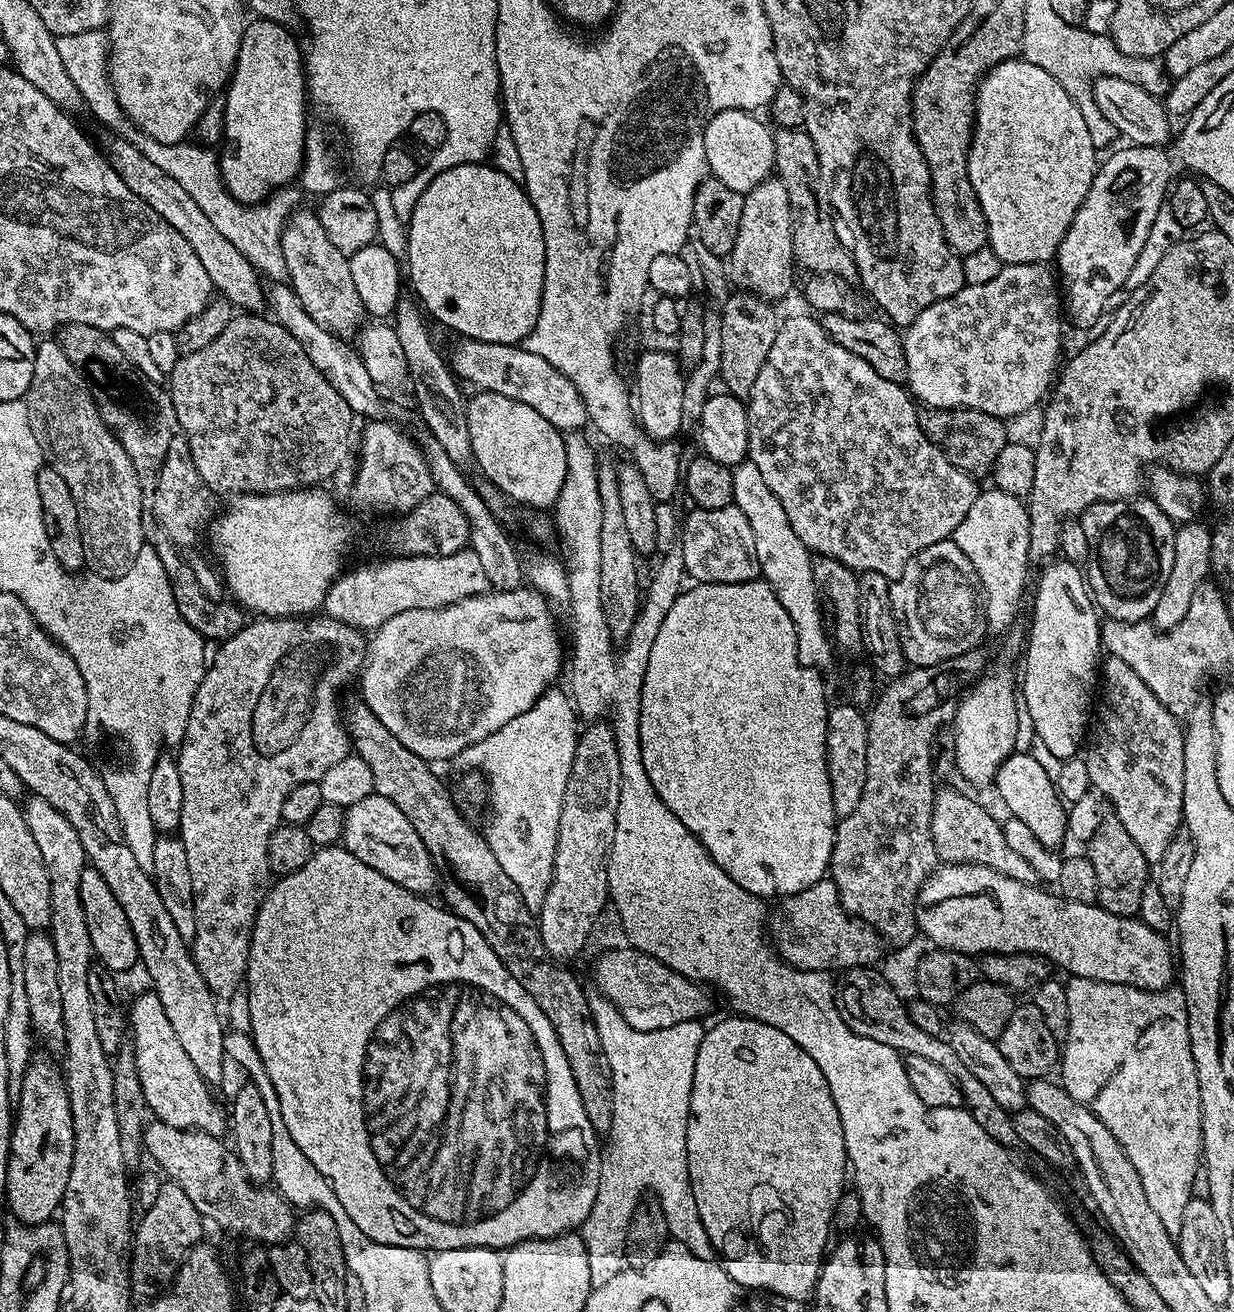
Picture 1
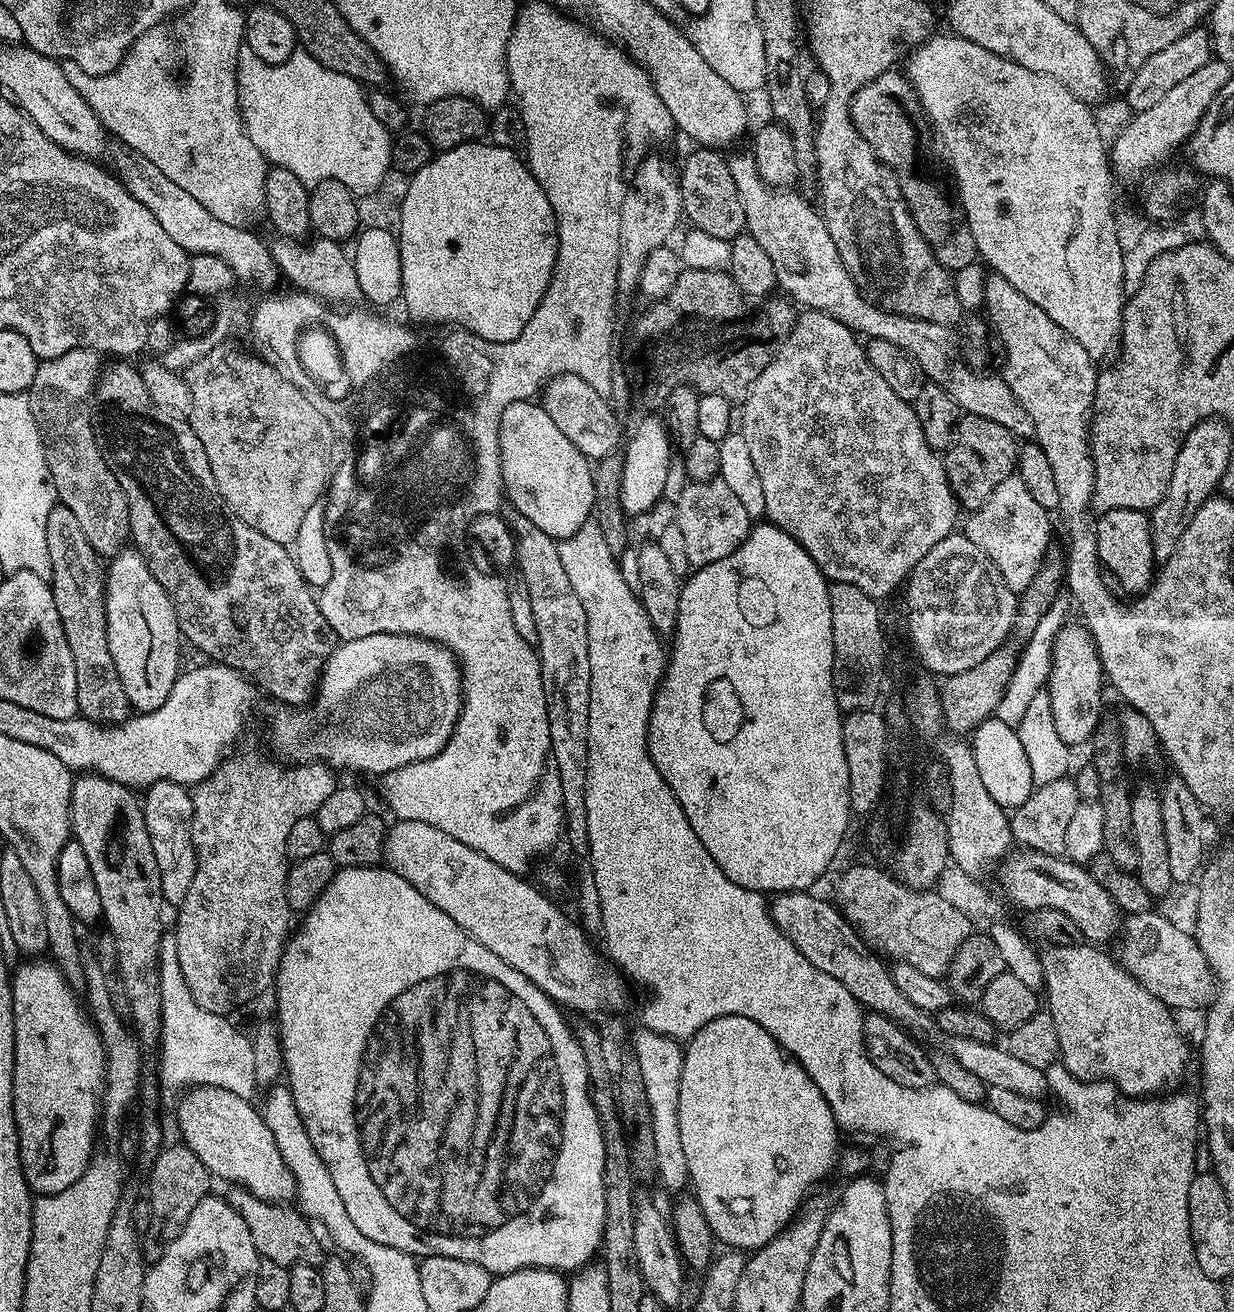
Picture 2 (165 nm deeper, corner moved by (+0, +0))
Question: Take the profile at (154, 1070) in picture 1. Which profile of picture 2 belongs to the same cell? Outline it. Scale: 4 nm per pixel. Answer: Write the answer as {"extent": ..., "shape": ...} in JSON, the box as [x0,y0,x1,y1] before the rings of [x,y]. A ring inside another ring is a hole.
{"extent":[176,1084,295,1204],"shape":[[[205,1084],[193,1086],[181,1096],[184,1097],[176,1108],[179,1139],[202,1158],[202,1166],[206,1166],[209,1174],[215,1179],[217,1176],[220,1180],[230,1180],[231,1185],[245,1188],[271,1204],[295,1201],[294,1174],[290,1174],[286,1162],[282,1162],[274,1134],[270,1134],[261,1109],[257,1105],[255,1108],[251,1099]]]}

